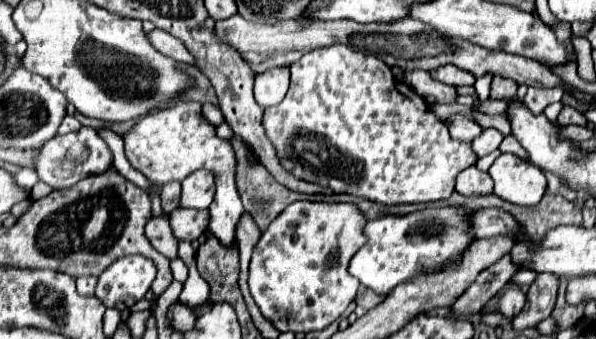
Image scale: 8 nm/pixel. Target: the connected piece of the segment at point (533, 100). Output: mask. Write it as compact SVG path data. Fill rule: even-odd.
M528 87L528 93L524 97L524 103L528 105L528 109L532 109L532 113L542 113L550 103L560 101L564 95L562 87L550 87L550 89L542 89L542 87Z

